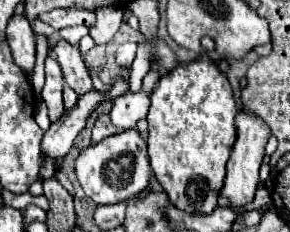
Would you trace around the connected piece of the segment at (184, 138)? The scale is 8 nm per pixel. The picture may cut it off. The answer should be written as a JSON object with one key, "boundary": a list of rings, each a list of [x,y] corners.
{"boundary":[[[202,37],[202,49],[206,53],[200,55],[198,61],[190,61],[186,65],[178,65],[170,73],[162,75],[150,95],[150,111],[148,111],[148,157],[152,171],[168,193],[170,201],[184,209],[186,213],[210,213],[216,207],[218,193],[224,183],[226,163],[236,141],[236,125],[234,119],[238,115],[238,107],[234,101],[234,93],[230,81],[224,71],[220,71],[218,63],[210,59],[210,51],[214,51],[214,39]]]}

